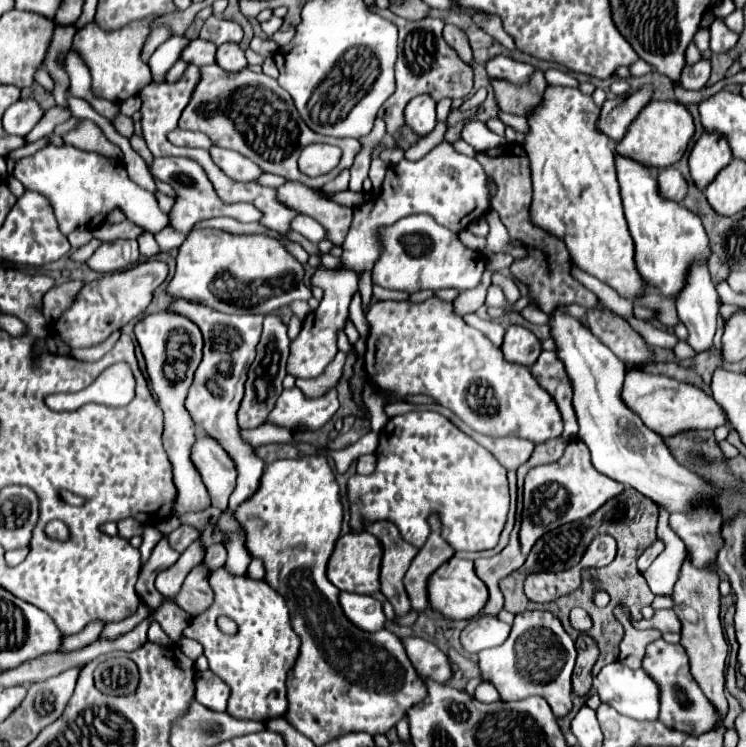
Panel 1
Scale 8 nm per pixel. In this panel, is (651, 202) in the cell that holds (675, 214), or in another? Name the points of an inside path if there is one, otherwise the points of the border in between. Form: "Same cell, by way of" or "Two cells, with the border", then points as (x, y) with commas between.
Same cell, by way of (662, 212)

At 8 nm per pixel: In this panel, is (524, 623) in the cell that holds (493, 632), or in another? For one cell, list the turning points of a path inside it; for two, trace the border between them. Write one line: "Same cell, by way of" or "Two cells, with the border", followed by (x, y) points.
Two cells, with the border (476, 657), (479, 652), (482, 652), (487, 648), (496, 648), (497, 646), (504, 644), (505, 640), (507, 640), (509, 634), (511, 633), (512, 625)

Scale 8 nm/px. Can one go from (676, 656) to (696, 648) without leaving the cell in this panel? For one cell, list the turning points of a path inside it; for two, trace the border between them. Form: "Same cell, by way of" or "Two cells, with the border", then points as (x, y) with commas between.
Two cells, with the border (680, 643), (689, 657), (690, 671), (693, 678), (695, 678), (701, 690), (715, 705), (715, 708), (722, 714), (723, 718)

